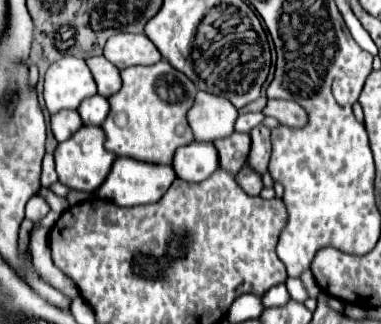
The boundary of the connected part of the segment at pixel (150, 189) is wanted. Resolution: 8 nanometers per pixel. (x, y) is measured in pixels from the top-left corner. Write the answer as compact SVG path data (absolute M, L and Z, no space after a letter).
M117 157L105 183L97 189L97 197L113 201L115 205L121 205L121 207L155 203L165 195L165 191L171 187L173 181L175 181L175 171L171 165L153 165L153 163L135 161L129 157Z

